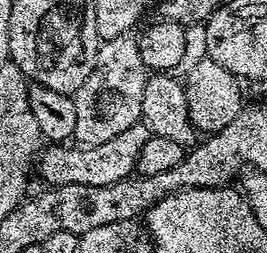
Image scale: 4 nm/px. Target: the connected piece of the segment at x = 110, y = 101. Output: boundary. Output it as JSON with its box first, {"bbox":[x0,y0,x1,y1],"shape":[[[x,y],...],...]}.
{"bbox":[72,32,150,147],"shape":[[[127,32],[118,38],[103,41],[94,70],[90,70],[90,78],[86,78],[86,82],[82,82],[80,89],[74,93],[76,122],[72,140],[79,147],[102,146],[102,142],[118,138],[122,130],[130,130],[130,126],[141,123],[150,69],[142,62],[140,40],[134,37],[132,32]]]}

